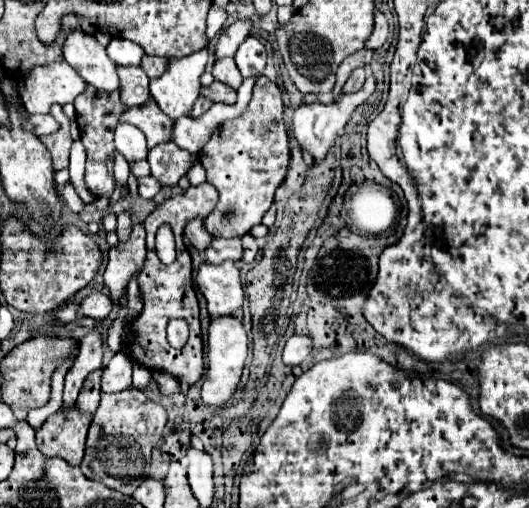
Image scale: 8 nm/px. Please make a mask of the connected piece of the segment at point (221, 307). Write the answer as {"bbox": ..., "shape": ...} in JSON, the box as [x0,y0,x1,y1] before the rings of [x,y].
{"bbox":[197,261,245,315],"shape":[[[233,261],[221,265],[203,263],[197,273],[197,287],[207,299],[209,315],[235,315],[243,309],[245,291],[239,269]]]}

